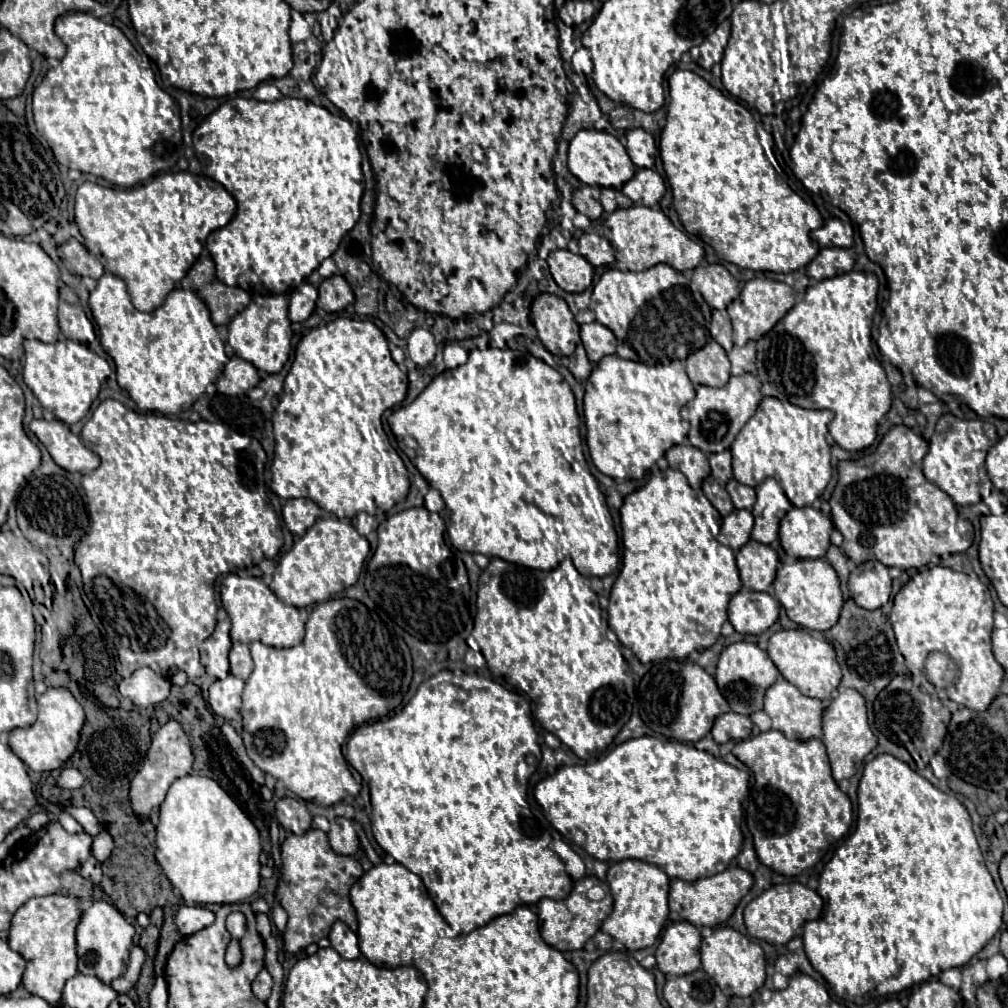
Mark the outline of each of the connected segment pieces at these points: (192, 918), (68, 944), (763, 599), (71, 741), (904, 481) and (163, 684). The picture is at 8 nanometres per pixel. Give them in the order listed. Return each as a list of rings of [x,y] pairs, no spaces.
[[[181,906],[175,916],[175,926],[183,936],[191,936],[207,928],[215,920],[215,914],[203,906]]]
[[[51,894],[43,898],[27,900],[11,920],[9,946],[27,960],[23,974],[23,986],[27,992],[47,1000],[55,1006],[61,998],[65,982],[77,974],[77,946],[75,930],[81,922],[83,900],[73,894]]]
[[[739,590],[729,602],[729,622],[739,634],[761,634],[775,624],[779,610],[771,594]]]
[[[49,688],[45,694],[37,698],[39,716],[37,722],[29,728],[15,728],[9,732],[11,750],[35,772],[51,772],[61,768],[69,756],[75,752],[79,742],[79,732],[85,722],[85,714],[81,704],[73,698],[67,688]]]
[[[893,426],[877,450],[859,460],[839,462],[839,482],[831,494],[835,528],[843,534],[841,550],[855,562],[879,560],[899,570],[923,568],[931,556],[965,552],[973,543],[972,524],[959,517],[955,502],[923,476],[927,442],[907,426]]]
[[[139,668],[129,678],[121,680],[119,692],[137,706],[153,706],[169,696],[171,682],[155,674],[151,668]]]

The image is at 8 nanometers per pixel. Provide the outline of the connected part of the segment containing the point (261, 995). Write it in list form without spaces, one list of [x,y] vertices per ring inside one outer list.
[[[263,968],[263,970],[257,974],[255,982],[253,982],[253,994],[255,994],[261,1002],[267,1002],[267,998],[271,996],[272,988],[273,978],[271,978],[271,974]]]

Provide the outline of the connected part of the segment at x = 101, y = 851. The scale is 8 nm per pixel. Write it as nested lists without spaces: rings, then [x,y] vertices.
[[[93,838],[93,856],[97,858],[99,864],[103,864],[113,850],[113,840],[111,838]]]

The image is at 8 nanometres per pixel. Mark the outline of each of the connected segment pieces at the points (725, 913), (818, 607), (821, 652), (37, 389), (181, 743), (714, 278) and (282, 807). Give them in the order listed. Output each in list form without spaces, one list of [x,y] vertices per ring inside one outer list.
[[[733,866],[733,868],[727,868],[725,872],[721,874],[715,874],[715,876],[709,876],[709,878],[701,878],[701,880],[695,880],[695,882],[685,882],[685,880],[671,880],[671,890],[669,890],[669,908],[673,912],[677,912],[683,920],[691,922],[693,926],[719,926],[723,922],[729,920],[729,916],[735,912],[739,900],[751,890],[753,886],[753,876],[739,868],[739,866]]]
[[[786,558],[780,562],[773,588],[775,588],[775,598],[783,604],[787,616],[799,626],[825,632],[837,624],[843,608],[843,596],[841,596],[837,572],[829,562],[821,558]]]
[[[779,630],[771,636],[769,648],[767,648],[769,658],[775,662],[779,668],[781,676],[795,684],[805,696],[819,698],[823,702],[831,700],[831,692],[837,690],[841,682],[841,666],[837,662],[837,654],[833,646],[825,640],[813,638],[805,630]]]
[[[25,340],[25,368],[23,380],[33,390],[39,404],[53,412],[57,420],[65,424],[79,422],[97,398],[101,384],[111,374],[111,366],[105,358],[91,352],[87,346],[73,340],[59,340],[57,344],[43,344],[39,340]]]
[[[169,720],[165,726],[161,726],[157,730],[157,734],[153,736],[153,744],[147,750],[143,768],[135,774],[135,778],[131,780],[131,788],[129,788],[129,798],[131,798],[131,808],[135,812],[135,816],[139,814],[139,802],[149,804],[149,810],[159,810],[165,794],[171,786],[171,782],[175,782],[181,776],[191,774],[193,768],[193,754],[191,754],[191,746],[189,740],[185,736],[185,732],[181,730],[181,726],[175,720]]]
[[[709,264],[705,268],[703,266],[695,268],[689,289],[703,294],[705,302],[713,310],[725,310],[727,304],[733,302],[741,292],[739,282],[721,264]]]
[[[281,798],[275,804],[277,820],[285,830],[291,830],[293,834],[305,834],[311,828],[311,814],[307,806],[301,800],[295,798]]]

